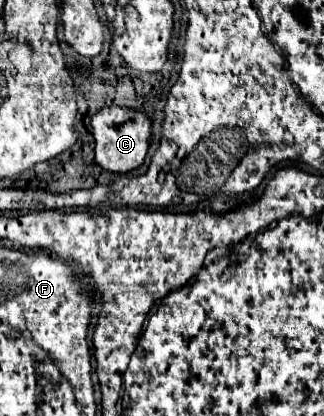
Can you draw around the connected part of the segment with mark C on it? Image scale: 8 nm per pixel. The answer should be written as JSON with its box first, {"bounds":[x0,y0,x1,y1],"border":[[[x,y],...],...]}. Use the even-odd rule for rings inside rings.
{"bounds":[92,107,152,173],"border":[[[106,107],[92,117],[92,135],[96,139],[96,163],[112,173],[130,173],[144,163],[150,137],[152,137],[152,119],[142,111],[126,107]]]}

